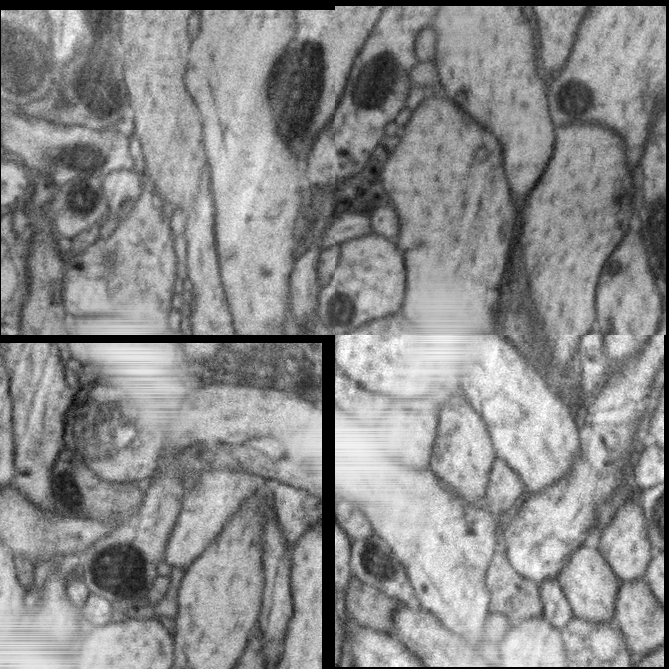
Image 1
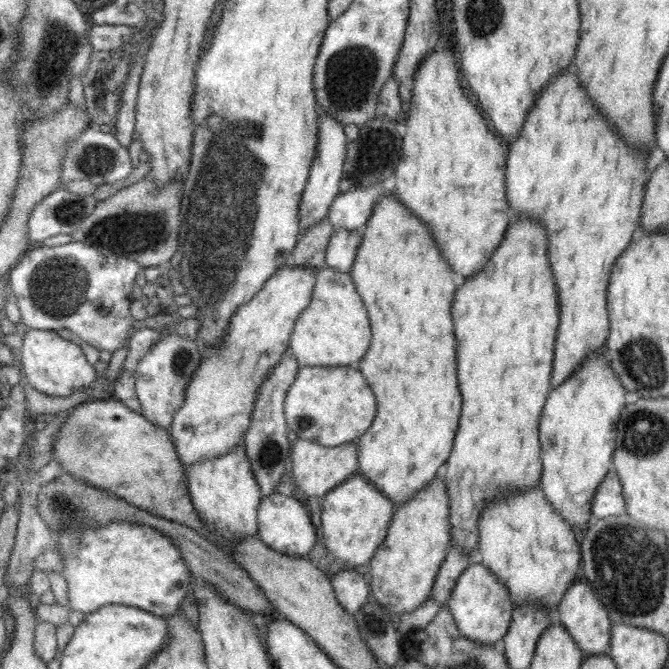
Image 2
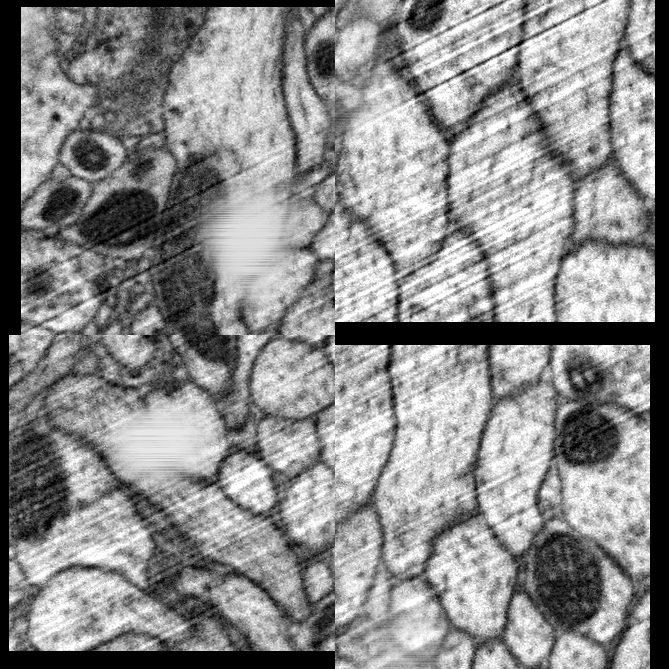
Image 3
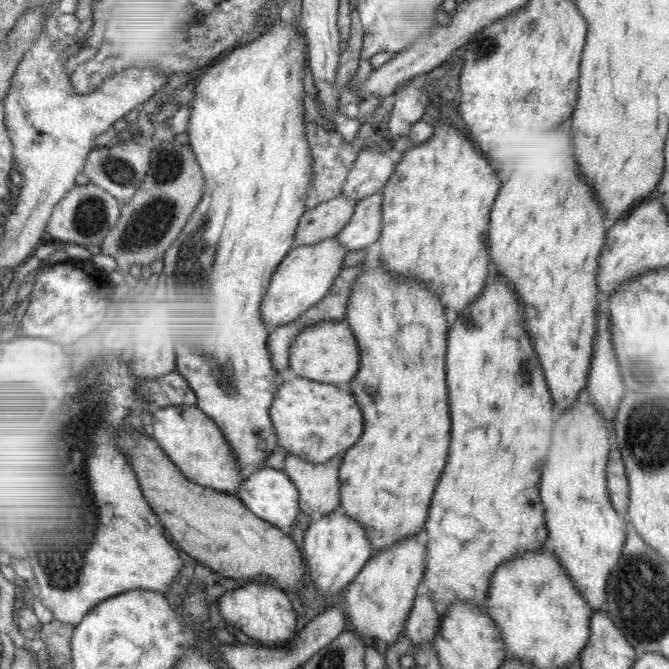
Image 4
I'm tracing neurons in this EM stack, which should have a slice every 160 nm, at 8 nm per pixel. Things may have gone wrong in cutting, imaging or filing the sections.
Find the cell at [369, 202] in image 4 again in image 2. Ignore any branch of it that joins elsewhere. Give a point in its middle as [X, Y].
[341, 249]

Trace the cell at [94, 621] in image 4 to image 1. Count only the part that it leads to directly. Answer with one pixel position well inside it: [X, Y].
[121, 662]

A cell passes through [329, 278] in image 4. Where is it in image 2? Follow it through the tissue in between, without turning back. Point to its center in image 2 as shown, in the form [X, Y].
[219, 399]

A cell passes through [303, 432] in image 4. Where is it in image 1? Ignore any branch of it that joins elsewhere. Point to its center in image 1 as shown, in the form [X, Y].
[386, 350]

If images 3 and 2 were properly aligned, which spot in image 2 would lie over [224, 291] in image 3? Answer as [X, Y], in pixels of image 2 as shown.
[245, 300]

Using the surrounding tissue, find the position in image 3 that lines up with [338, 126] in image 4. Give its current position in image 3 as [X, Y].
[313, 118]

